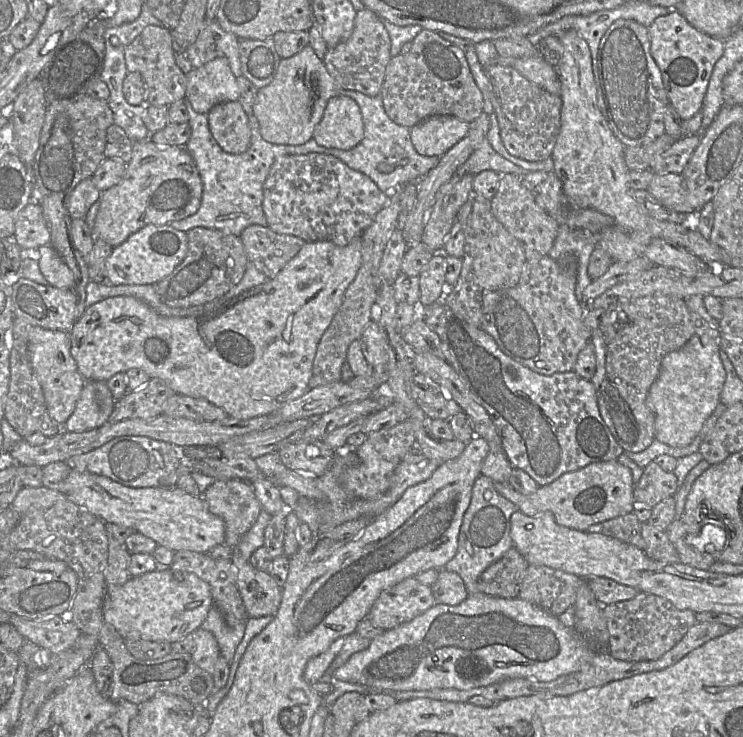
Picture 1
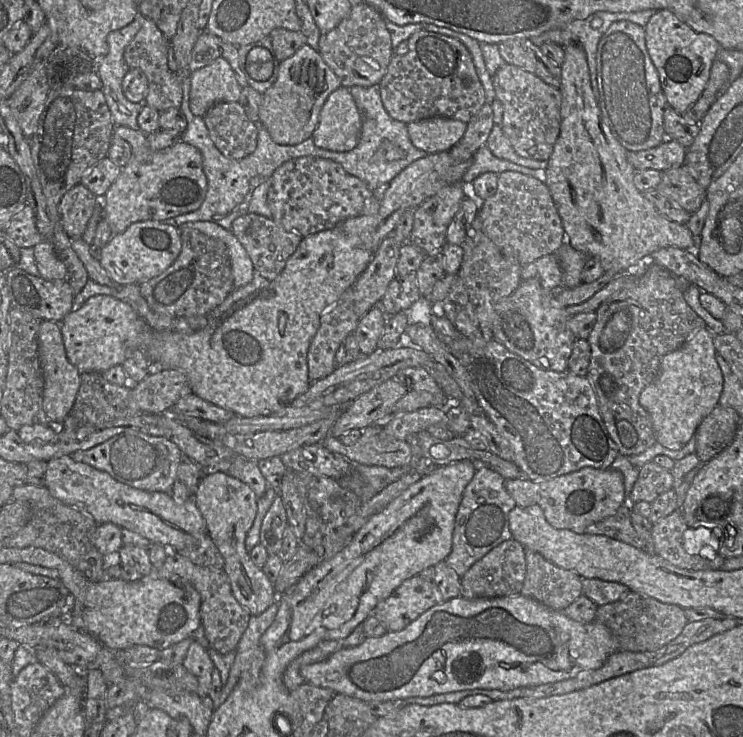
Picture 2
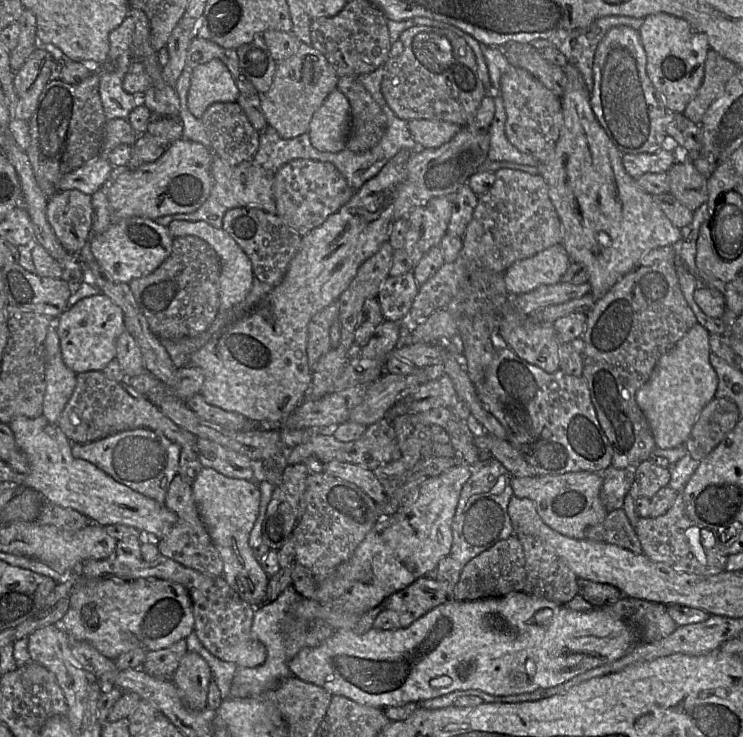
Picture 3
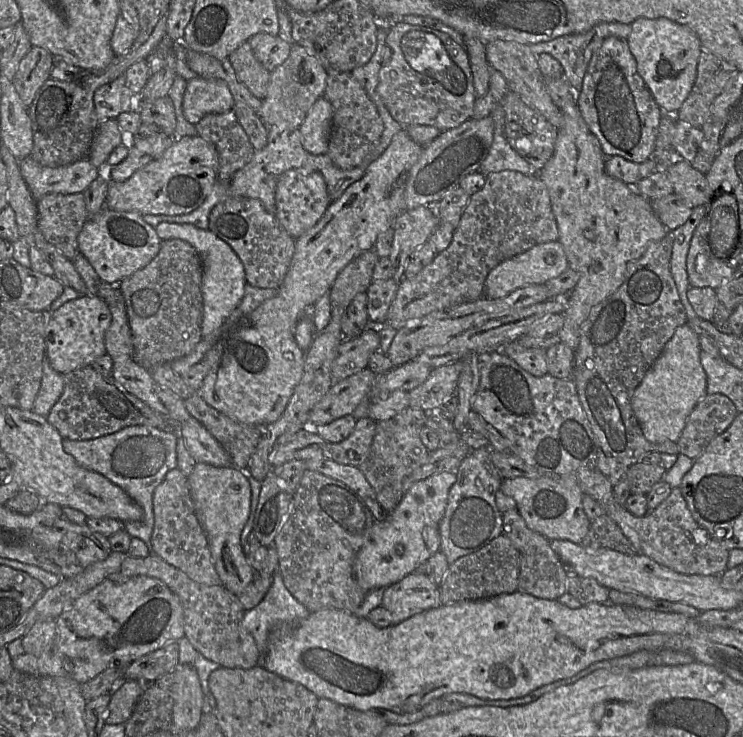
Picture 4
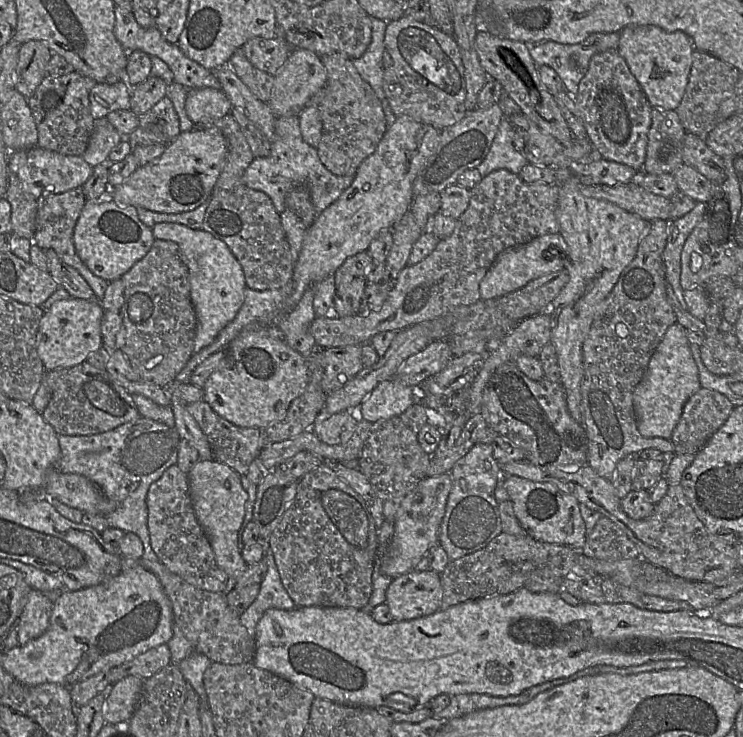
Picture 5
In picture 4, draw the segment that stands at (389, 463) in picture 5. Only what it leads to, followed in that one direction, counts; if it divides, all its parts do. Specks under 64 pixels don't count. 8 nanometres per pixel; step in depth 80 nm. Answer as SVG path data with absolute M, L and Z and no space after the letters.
M408 407L386 421L377 422L370 453L358 468L375 490L377 500L386 513L394 511L401 502L405 494L405 478L425 464L431 453L420 437L426 420L427 413L424 410Z

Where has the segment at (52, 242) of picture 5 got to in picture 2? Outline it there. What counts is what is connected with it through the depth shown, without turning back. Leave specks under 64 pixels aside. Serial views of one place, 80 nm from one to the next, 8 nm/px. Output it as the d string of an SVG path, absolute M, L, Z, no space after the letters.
M82 184L63 195L58 206L60 224L70 239L82 237L99 199Z

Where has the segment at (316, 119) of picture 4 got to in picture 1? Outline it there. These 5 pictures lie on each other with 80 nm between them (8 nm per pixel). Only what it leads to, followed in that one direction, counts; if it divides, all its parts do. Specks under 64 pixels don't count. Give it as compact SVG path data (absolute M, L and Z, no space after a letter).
M345 95L332 97L312 139L325 148L351 150L363 139L364 127L359 106Z

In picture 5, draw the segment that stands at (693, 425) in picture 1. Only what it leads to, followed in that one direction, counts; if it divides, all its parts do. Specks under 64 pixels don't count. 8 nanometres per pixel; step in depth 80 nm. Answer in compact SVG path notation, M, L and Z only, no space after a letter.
M679 323L671 325L650 358L645 374L634 390L633 404L639 433L646 438L670 439L680 420L687 400L702 388L698 368L692 356L687 329Z

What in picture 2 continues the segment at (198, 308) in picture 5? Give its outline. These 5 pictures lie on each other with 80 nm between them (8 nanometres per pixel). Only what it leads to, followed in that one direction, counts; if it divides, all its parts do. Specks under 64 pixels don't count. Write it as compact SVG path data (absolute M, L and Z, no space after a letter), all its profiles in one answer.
M204 221L185 223L178 229L181 232L184 228L197 230L209 237L221 240L226 245L231 263L234 288L242 287L252 281L253 264L245 249L230 230L226 230L212 222Z

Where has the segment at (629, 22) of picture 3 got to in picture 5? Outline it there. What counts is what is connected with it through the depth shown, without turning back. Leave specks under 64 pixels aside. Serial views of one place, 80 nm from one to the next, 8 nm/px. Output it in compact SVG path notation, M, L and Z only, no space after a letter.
M597 32L577 44L547 41L529 46L536 65L553 68L560 76L565 90L575 96L580 81L588 71L591 58L597 53L617 49L619 42L619 32Z

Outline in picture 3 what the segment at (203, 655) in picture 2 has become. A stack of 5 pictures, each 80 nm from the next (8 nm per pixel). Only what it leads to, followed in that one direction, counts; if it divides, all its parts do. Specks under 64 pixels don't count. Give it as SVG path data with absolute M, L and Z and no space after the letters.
M188 651L180 660L170 680L189 709L203 710L207 707L212 672L198 653Z

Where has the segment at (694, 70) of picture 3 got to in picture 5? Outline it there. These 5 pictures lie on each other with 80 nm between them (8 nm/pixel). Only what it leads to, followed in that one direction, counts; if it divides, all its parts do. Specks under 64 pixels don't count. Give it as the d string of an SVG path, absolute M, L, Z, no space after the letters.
M654 25L629 26L620 32L618 53L627 62L652 107L677 110L684 96L695 48L683 31L668 32Z

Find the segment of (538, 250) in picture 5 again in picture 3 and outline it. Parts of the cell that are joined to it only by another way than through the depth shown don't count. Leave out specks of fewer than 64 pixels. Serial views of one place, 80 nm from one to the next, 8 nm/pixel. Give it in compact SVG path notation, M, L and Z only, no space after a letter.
M561 244L553 245L530 258L518 260L503 272L507 292L517 295L541 285L557 284L570 263Z

